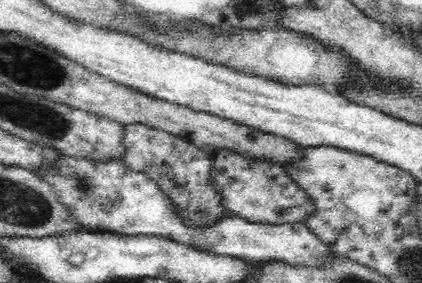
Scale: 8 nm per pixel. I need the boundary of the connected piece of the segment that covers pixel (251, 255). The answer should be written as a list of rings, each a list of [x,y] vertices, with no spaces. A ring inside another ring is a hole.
[[[60,153],[55,159],[44,159],[33,173],[52,187],[52,193],[64,204],[68,215],[88,230],[162,236],[198,251],[235,257],[246,264],[280,260],[316,266],[326,262],[328,256],[334,256],[324,242],[300,222],[268,225],[230,215],[218,218],[210,226],[193,226],[148,173],[128,168],[120,157],[96,161],[90,157]]]

